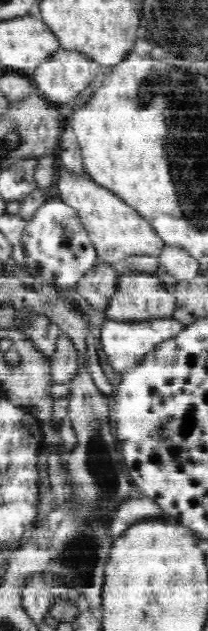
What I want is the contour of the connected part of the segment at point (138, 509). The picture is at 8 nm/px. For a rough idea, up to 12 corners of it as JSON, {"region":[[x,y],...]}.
{"region":[[147,497],[129,499],[114,511],[109,530],[119,537],[129,526],[167,513]]}

